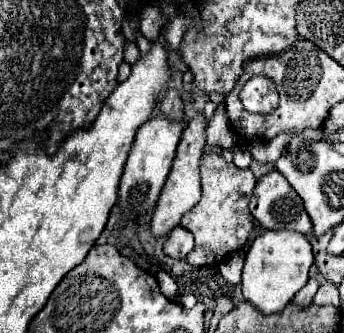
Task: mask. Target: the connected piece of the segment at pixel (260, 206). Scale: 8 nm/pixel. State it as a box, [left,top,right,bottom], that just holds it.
[250,170,312,232]

